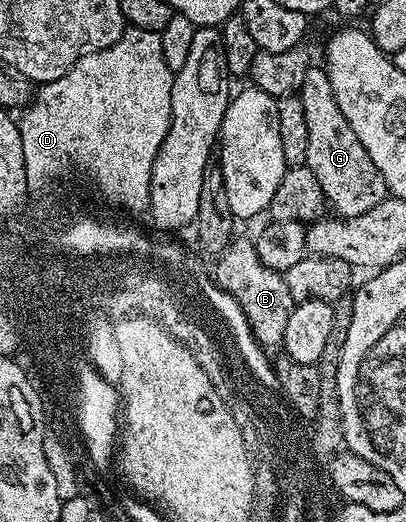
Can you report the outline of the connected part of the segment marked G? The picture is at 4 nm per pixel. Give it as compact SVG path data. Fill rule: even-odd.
M312 65L305 73L305 81L301 81L297 94L305 109L305 125L309 128L309 149L305 165L317 177L330 210L332 207L336 216L345 219L369 213L369 209L388 198L387 186L381 173L377 173L377 165L373 165L369 153L365 153L365 145L361 145L349 121L345 121L345 113L337 109L333 85L329 85L326 70L322 66Z

